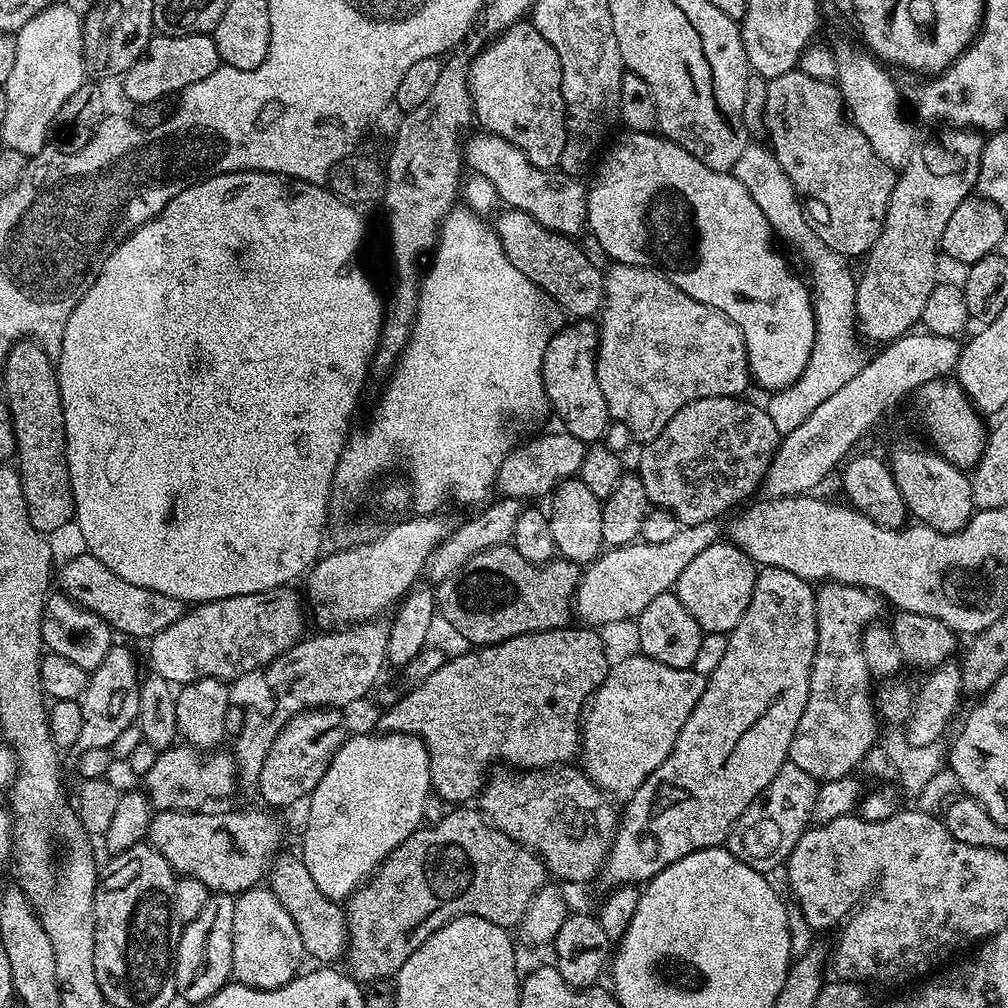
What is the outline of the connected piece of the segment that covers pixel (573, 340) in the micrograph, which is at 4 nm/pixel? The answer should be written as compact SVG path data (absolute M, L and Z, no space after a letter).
M580 318L568 322L561 332L553 331L542 358L542 378L551 411L561 420L563 431L574 434L586 446L603 441L604 431L610 425L606 398L602 398L602 386L598 386L596 373L596 349L598 328L591 319Z

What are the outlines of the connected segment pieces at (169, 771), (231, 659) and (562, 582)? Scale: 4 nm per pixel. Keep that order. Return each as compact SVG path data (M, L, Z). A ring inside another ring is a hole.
M184 742L163 749L142 777L148 803L156 812L195 812L203 809L207 800L220 800L237 791L235 755L220 751L201 750Z
M285 586L258 594L206 600L203 604L189 607L182 614L182 618L178 618L178 622L171 623L166 626L166 630L151 637L147 645L148 656L152 659L151 671L173 686L183 686L202 678L233 682L240 675L271 664L305 635L306 608L302 603L301 593L297 589L296 593L294 589L295 587Z
M499 544L490 550L482 550L482 554L474 554L466 566L462 566L450 578L439 581L435 585L436 607L439 615L461 636L469 640L469 645L483 646L500 644L522 634L545 632L551 628L562 628L569 623L570 605L576 595L582 575L581 565L563 558L553 558L546 564L526 562L518 550L508 544Z

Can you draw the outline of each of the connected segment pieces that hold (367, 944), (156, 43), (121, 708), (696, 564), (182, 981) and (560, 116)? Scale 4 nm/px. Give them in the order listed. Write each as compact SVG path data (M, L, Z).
M456 806L448 811L452 812L446 813L433 828L421 826L416 829L414 834L410 834L410 838L406 838L406 842L402 842L402 846L398 846L392 851L380 864L379 868L348 897L346 901L346 919L348 922L346 961L348 960L349 968L347 968L347 971L350 973L353 980L357 982L392 980L398 974L398 970L402 970L406 958L410 958L410 954L414 954L414 950L418 950L418 946L422 946L422 942L426 942L426 938L430 938L439 928L446 926L451 920L459 916L486 918L490 922L494 922L503 928L509 930L515 929L526 912L526 906L530 906L534 894L538 894L538 890L544 887L546 883L546 869L544 861L541 860L536 853L530 851L529 848L523 848L518 842L514 842L514 838L502 834L502 830L498 830L496 825L489 822L484 813L477 810L475 807Z
M190 34L189 36L153 35L143 56L134 62L130 71L122 77L124 92L136 104L152 104L163 96L179 94L194 82L210 78L214 70L221 67L218 46L211 34Z
M114 644L99 666L91 671L80 699L82 727L76 743L80 752L109 748L123 730L133 727L140 711L139 681L140 673L133 654L126 647Z
M717 542L706 546L706 550L702 550L702 554L698 554L690 566L682 570L674 591L682 606L690 610L694 622L698 622L701 632L727 634L738 626L742 614L746 614L746 606L750 606L757 571L757 565L737 544Z
M228 894L209 895L202 914L183 925L175 955L176 996L192 1006L209 1000L229 983L234 954L234 899Z
M530 22L512 24L499 36L489 39L480 53L471 57L468 66L468 89L472 95L474 120L485 132L506 138L539 168L555 169L560 163L568 127L564 125L564 71L558 58L558 50L538 34Z

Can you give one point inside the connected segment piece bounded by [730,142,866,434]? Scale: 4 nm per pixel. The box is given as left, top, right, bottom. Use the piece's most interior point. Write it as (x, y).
(835, 357)

